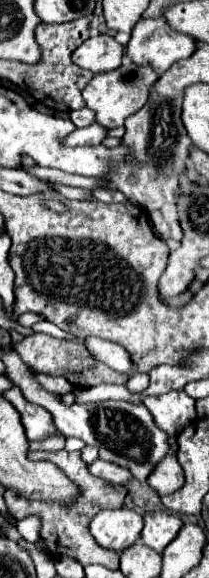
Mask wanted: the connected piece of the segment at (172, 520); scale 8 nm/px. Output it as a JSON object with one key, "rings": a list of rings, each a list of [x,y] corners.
{"rings":[[[153,511],[145,513],[145,527],[141,531],[141,539],[147,547],[155,549],[157,553],[163,553],[163,549],[175,539],[179,529],[183,527],[183,521],[175,513],[167,511]]]}

